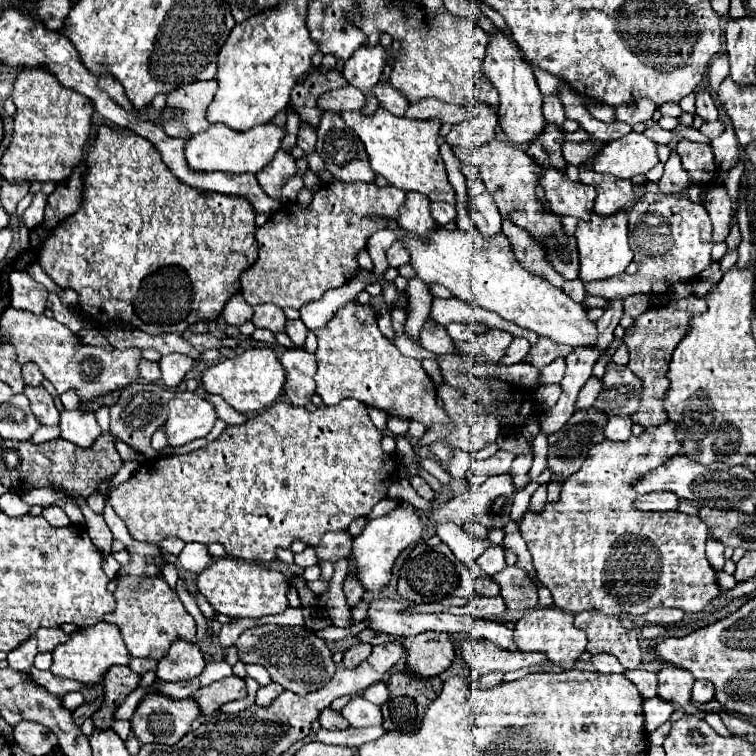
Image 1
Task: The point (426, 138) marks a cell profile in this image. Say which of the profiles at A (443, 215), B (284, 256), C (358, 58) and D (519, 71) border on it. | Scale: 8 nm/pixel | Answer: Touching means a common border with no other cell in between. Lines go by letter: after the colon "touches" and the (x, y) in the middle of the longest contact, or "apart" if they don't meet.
A: touches (442, 201)
B: touches (397, 187)
C: touches (369, 111)
D: apart

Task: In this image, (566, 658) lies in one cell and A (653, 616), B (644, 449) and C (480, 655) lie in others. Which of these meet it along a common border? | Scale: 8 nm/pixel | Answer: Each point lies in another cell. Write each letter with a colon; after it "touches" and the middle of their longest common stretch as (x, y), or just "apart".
A: apart
B: touches (562, 609)
C: touches (533, 651)

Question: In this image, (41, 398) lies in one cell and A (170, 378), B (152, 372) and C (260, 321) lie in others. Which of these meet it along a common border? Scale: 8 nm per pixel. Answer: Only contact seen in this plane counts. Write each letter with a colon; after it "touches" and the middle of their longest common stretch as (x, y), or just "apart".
A: apart
B: apart
C: apart

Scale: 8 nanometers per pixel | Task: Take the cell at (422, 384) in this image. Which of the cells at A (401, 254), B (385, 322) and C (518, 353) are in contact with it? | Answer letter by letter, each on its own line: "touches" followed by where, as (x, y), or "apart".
A: apart
B: touches (381, 331)
C: apart

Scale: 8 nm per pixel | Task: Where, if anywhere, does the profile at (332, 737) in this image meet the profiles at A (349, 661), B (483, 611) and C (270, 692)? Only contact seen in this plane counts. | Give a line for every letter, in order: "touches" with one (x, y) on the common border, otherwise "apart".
A: apart
B: apart
C: apart

